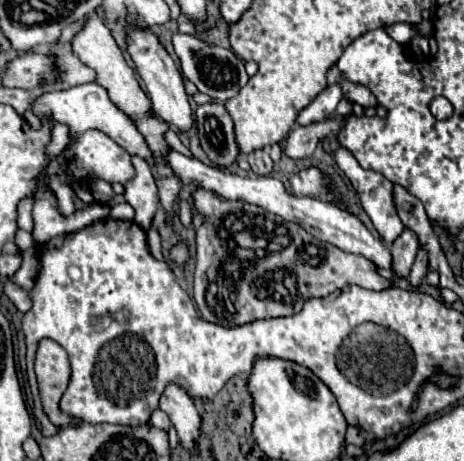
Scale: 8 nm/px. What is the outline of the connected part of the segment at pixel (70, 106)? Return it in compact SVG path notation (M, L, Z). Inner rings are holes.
M98 83L78 85L78 87L72 87L72 89L66 89L66 91L58 91L58 93L44 93L42 97L38 97L34 101L32 111L38 117L52 115L54 121L66 123L70 127L72 135L80 135L88 129L98 129L98 131L106 133L110 139L114 139L120 147L124 147L130 155L142 157L148 165L156 163L156 157L154 157L152 149L148 147L144 135L140 135L136 123L132 123L132 119L124 111L120 111L120 107L116 107L116 103L112 103L112 99L108 97L108 91Z

